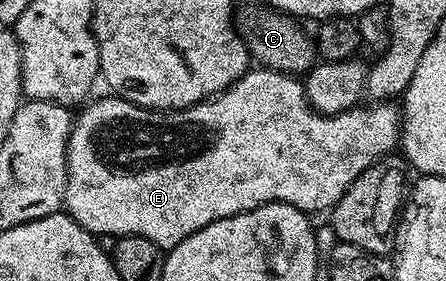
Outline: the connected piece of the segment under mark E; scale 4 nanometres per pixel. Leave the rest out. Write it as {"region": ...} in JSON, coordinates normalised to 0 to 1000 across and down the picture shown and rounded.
{"region":[[[592,238],[561,242],[558,256],[545,263],[516,317],[417,388],[386,395],[325,388],[318,374],[296,374],[294,363],[278,359],[274,345],[242,342],[226,345],[220,359],[202,356],[188,377],[193,388],[182,406],[177,399],[170,406],[164,459],[155,473],[155,520],[146,530],[150,665],[146,669],[143,754],[164,772],[168,794],[186,804],[197,829],[215,836],[238,826],[260,843],[327,843],[339,851],[339,865],[348,865],[359,886],[372,893],[390,886],[395,872],[410,865],[410,851],[437,836],[437,822],[446,822],[491,779],[509,779],[529,758],[552,758],[565,744],[578,744],[585,730],[605,730],[619,715],[637,730],[657,730],[673,758],[686,765],[720,758],[726,744],[729,754],[744,747],[778,680],[778,665],[787,665],[787,651],[796,651],[796,637],[805,637],[805,623],[814,623],[814,609],[823,609],[823,594],[832,594],[857,559],[874,555],[892,527],[904,477],[904,406],[888,370],[827,367],[816,381],[794,381],[774,402],[753,402],[735,416],[711,402],[693,377],[684,306],[659,263],[628,260]]]}

